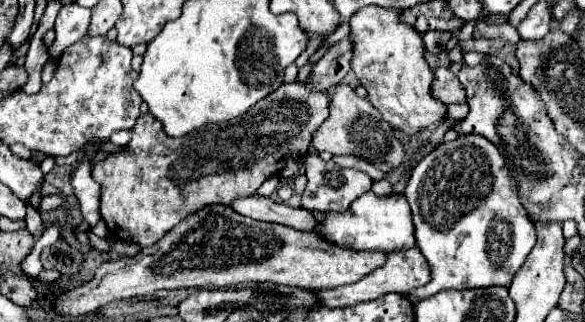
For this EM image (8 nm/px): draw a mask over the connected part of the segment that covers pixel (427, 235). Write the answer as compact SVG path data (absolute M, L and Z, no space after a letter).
M459 135L455 141L437 145L413 167L409 183L405 187L405 197L413 211L417 247L421 247L421 253L431 265L431 281L421 289L411 291L411 295L419 301L443 289L491 285L509 287L513 275L521 269L525 257L537 241L537 227L519 201L519 183L511 177L499 149L483 135Z

